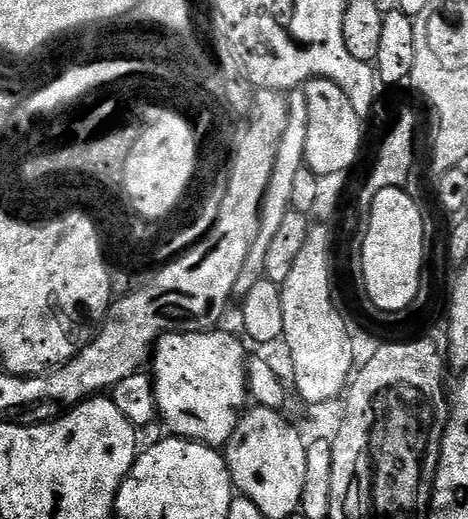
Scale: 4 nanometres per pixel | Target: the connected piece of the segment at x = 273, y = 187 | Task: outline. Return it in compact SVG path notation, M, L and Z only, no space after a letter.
M293 90L287 93L288 117L286 118L286 131L278 142L278 154L274 158L274 168L270 174L268 189L264 195L263 202L260 203L260 229L258 238L252 244L250 254L244 263L240 277L236 282L236 292L243 294L254 286L256 281L264 274L264 263L266 262L266 246L270 246L274 234L278 230L282 218L291 209L291 190L293 189L293 179L297 176L297 171L304 164L304 151L306 150L306 130L310 126L310 114L306 110L306 98L303 91Z

